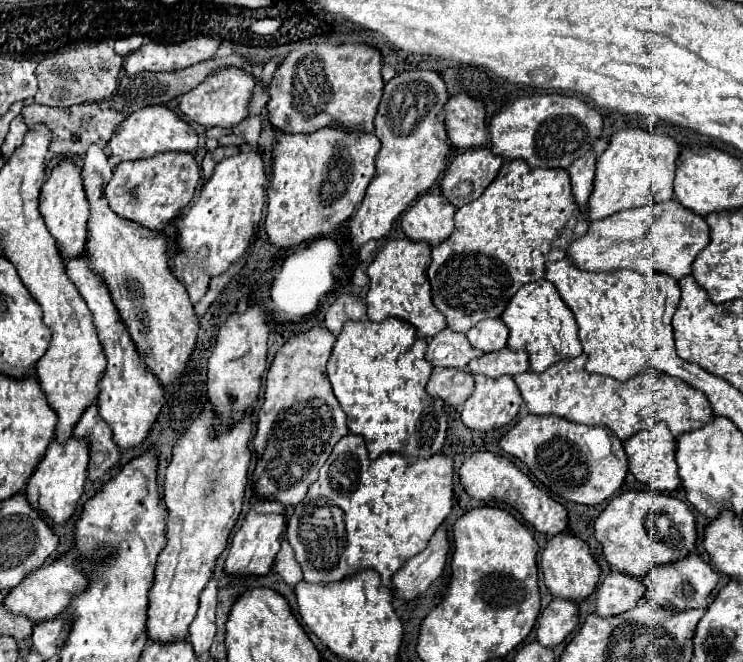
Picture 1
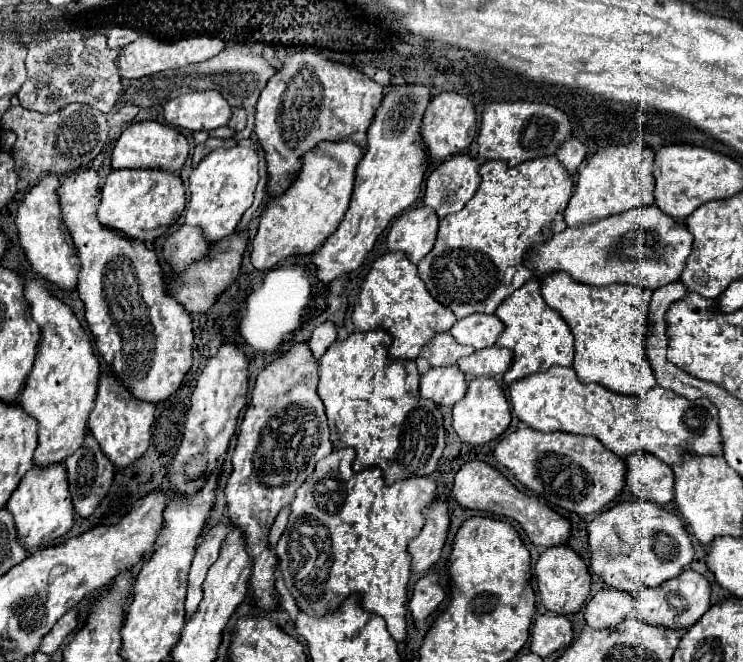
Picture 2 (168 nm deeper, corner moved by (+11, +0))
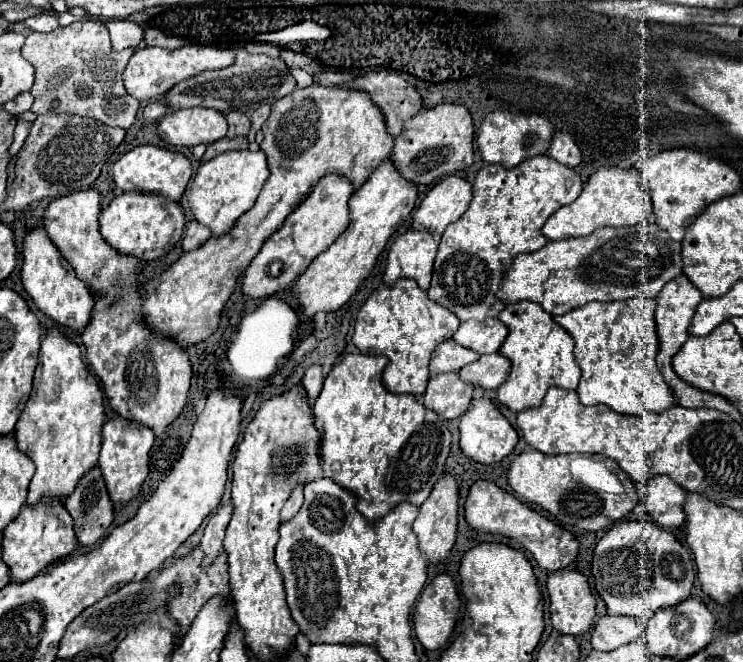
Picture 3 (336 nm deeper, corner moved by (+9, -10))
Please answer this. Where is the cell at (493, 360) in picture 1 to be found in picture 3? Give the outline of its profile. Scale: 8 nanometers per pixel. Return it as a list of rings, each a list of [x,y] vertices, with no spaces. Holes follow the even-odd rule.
[[[498,352],[484,354],[476,362],[466,364],[458,374],[468,384],[482,386],[484,390],[496,390],[510,374],[510,360]]]

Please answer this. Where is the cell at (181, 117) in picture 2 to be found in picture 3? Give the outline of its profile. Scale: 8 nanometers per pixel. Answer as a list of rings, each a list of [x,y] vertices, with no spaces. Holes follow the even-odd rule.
[[[182,108],[176,110],[158,124],[160,136],[172,146],[192,148],[196,144],[212,144],[226,136],[228,124],[218,110],[210,108]]]

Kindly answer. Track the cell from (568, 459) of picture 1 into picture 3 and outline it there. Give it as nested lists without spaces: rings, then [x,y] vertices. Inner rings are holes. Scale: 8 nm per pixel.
[[[526,450],[522,452],[510,466],[510,472],[508,472],[508,484],[512,486],[512,490],[524,498],[526,502],[530,504],[538,504],[542,510],[550,512],[560,524],[564,526],[578,526],[582,530],[590,530],[590,532],[596,532],[596,530],[604,530],[616,522],[620,522],[622,518],[626,518],[634,506],[640,502],[640,492],[636,488],[636,484],[614,464],[614,460],[610,458],[602,458],[606,462],[606,466],[618,474],[622,486],[624,486],[624,492],[614,496],[614,494],[604,494],[604,492],[594,492],[594,490],[588,490],[588,488],[582,488],[582,486],[576,486],[576,482],[572,480],[570,476],[570,470],[568,470],[568,464],[570,460],[576,458],[572,454],[558,454],[558,456],[546,456],[538,450]]]

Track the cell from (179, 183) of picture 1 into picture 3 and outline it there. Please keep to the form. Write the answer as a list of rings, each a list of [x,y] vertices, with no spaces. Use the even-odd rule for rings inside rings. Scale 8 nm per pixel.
[[[124,192],[116,196],[110,206],[100,214],[100,232],[102,238],[116,248],[120,254],[136,256],[140,260],[156,260],[180,240],[184,232],[184,212],[180,204],[170,202],[156,194],[138,194],[138,192]]]

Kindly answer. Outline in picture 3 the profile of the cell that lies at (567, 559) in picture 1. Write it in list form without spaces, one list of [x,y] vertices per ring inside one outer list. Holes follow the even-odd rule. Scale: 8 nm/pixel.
[[[568,568],[552,572],[548,576],[548,594],[550,594],[550,620],[552,620],[552,628],[558,634],[582,636],[592,628],[596,616],[596,600],[590,592],[590,584],[584,574]]]

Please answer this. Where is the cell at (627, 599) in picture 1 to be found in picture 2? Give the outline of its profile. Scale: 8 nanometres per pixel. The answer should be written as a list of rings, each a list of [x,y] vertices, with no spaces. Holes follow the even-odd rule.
[[[604,588],[594,594],[594,598],[586,606],[586,624],[592,628],[612,628],[616,622],[622,622],[626,614],[632,610],[632,594],[616,590],[616,588]]]

